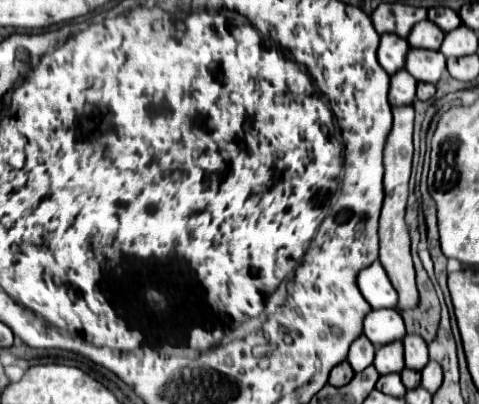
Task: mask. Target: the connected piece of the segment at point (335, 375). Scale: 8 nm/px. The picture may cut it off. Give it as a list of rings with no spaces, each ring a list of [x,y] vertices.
[[[342,361],[340,365],[336,365],[332,371],[330,371],[330,385],[334,385],[334,387],[342,387],[342,385],[346,385],[348,381],[352,381],[352,377],[354,377],[354,369],[348,365],[348,361]]]

